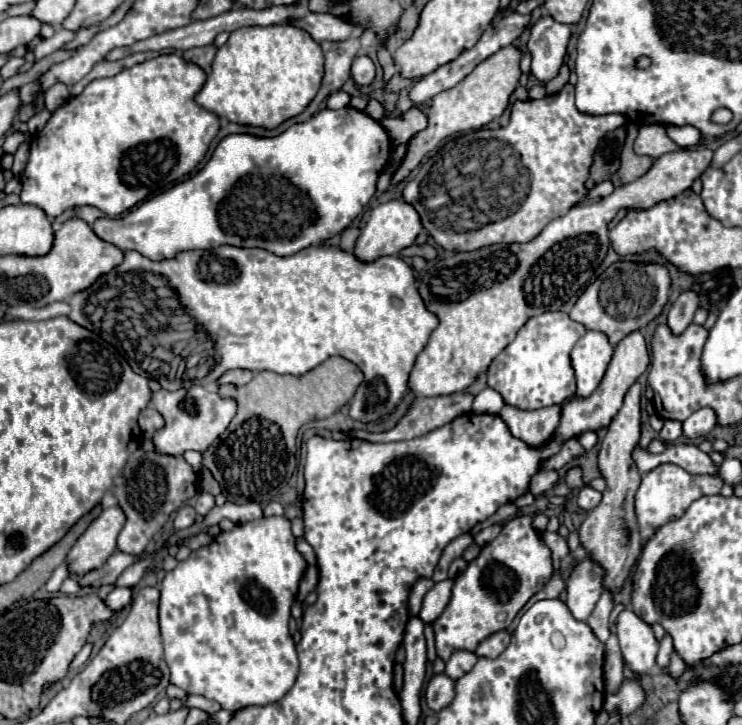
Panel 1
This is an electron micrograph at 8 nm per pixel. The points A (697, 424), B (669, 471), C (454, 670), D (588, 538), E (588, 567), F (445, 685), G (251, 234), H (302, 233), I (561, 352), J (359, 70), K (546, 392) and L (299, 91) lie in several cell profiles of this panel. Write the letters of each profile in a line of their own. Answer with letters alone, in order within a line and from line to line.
A
B
C
D
E
F
G H
I K
J
L

